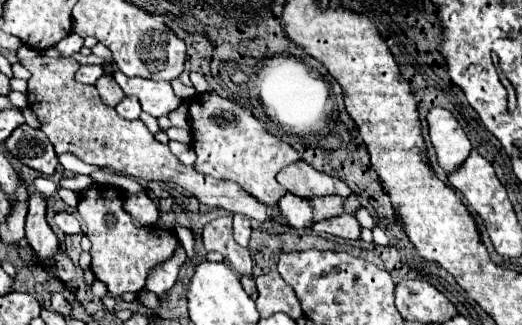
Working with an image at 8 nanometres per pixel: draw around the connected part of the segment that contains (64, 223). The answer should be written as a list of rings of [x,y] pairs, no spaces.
[[[58,212],[58,214],[54,216],[54,222],[56,222],[56,224],[58,224],[58,228],[60,228],[62,232],[66,232],[66,234],[82,232],[80,222],[78,222],[78,220],[76,220],[76,216],[74,216],[74,214],[70,214],[70,212]]]

